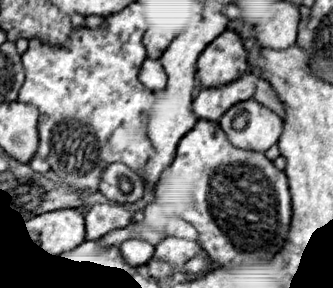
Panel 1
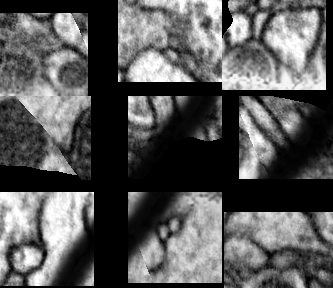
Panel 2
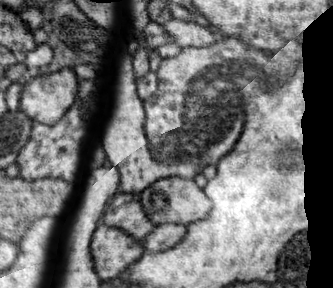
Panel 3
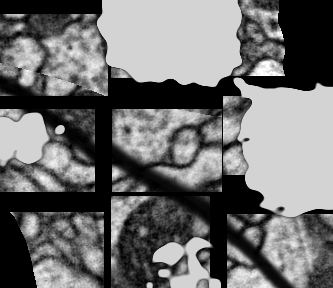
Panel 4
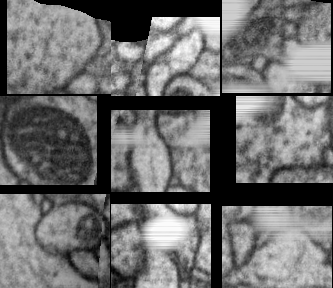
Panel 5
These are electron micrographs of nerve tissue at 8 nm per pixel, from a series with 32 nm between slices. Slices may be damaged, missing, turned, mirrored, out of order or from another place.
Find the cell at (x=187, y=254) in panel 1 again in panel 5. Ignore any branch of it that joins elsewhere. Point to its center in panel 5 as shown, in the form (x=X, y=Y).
(x=84, y=86)

